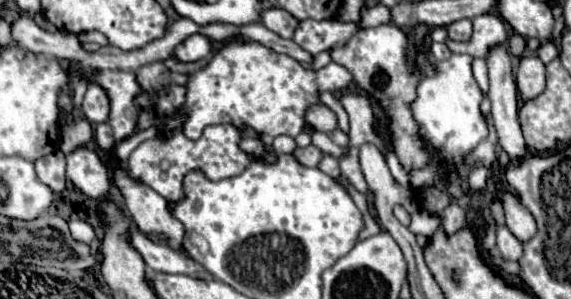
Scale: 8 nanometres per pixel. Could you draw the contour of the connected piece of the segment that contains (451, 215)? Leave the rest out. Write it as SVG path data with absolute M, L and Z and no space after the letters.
M451 204L449 208L445 208L441 212L441 222L443 222L445 232L453 234L453 232L457 232L459 228L465 226L465 212L457 204Z

